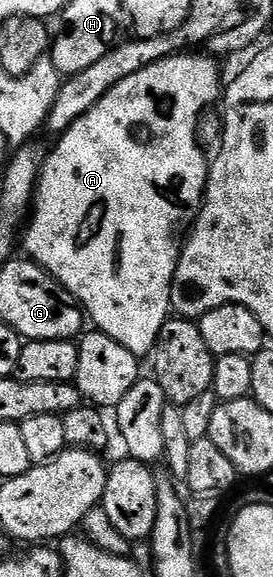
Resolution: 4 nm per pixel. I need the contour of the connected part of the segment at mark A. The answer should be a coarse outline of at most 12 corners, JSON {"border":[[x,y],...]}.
{"border":[[129,74],[46,153],[21,236],[98,331],[172,315],[221,96]]}

